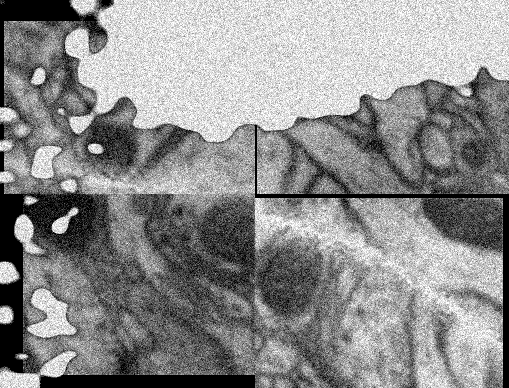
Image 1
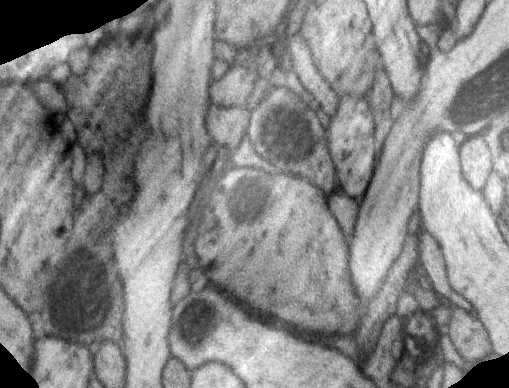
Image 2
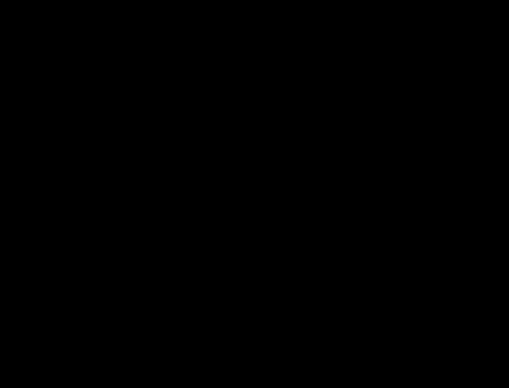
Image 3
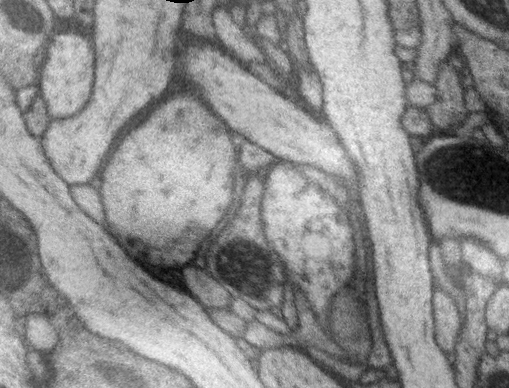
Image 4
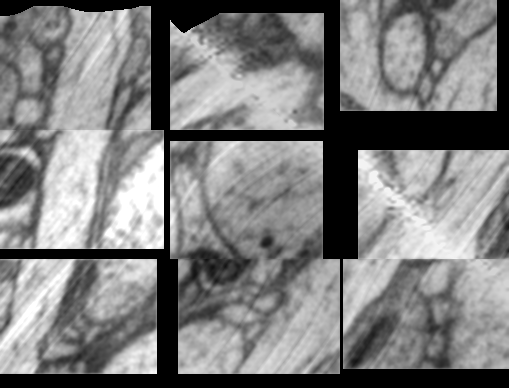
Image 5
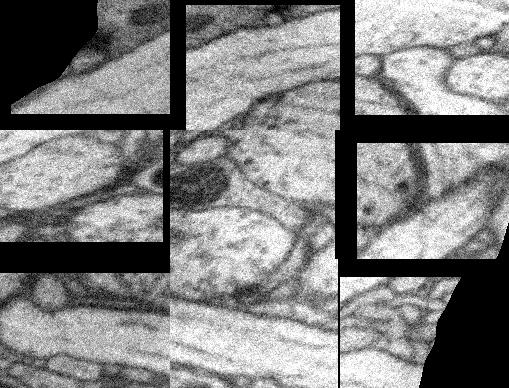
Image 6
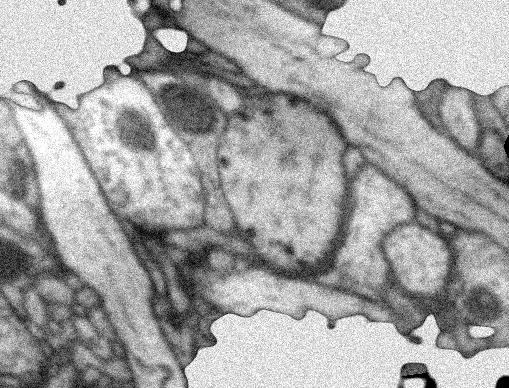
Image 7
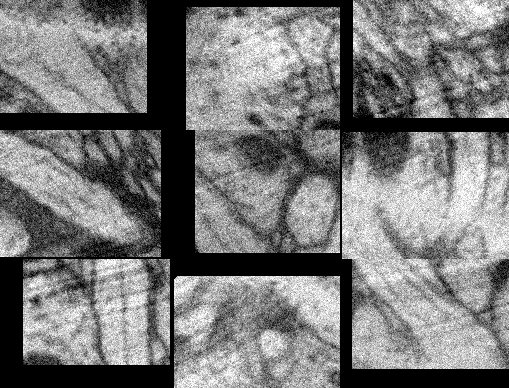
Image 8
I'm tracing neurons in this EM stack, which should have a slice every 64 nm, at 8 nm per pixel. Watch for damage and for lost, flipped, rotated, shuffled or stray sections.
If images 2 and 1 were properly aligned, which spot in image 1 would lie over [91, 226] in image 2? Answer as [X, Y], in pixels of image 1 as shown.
[99, 273]

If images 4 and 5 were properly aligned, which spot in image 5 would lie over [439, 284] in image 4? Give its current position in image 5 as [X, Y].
[11, 270]

